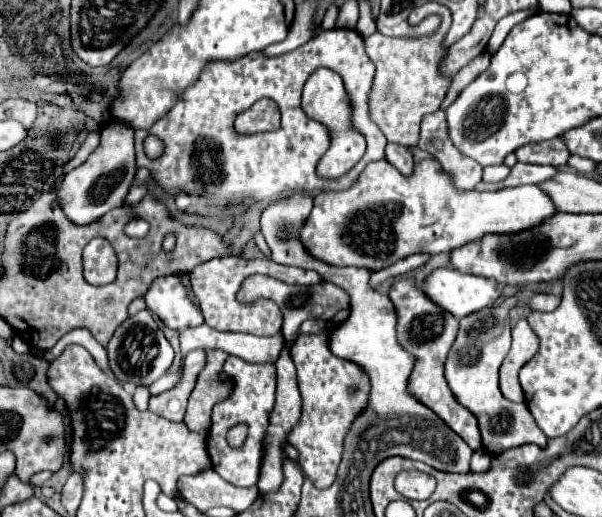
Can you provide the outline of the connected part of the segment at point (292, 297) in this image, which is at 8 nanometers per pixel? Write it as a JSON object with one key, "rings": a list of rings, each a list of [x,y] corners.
{"rings":[[[251,276],[245,280],[241,292],[239,292],[239,300],[241,302],[253,302],[257,298],[271,298],[279,304],[281,312],[283,312],[283,334],[285,334],[285,340],[287,342],[293,342],[297,336],[299,336],[299,326],[309,320],[309,318],[319,318],[319,320],[331,320],[339,310],[347,310],[349,308],[349,294],[331,284],[331,282],[319,282],[319,284],[313,284],[313,286],[289,286],[289,284],[283,284],[279,280],[273,280],[269,276]]]}

